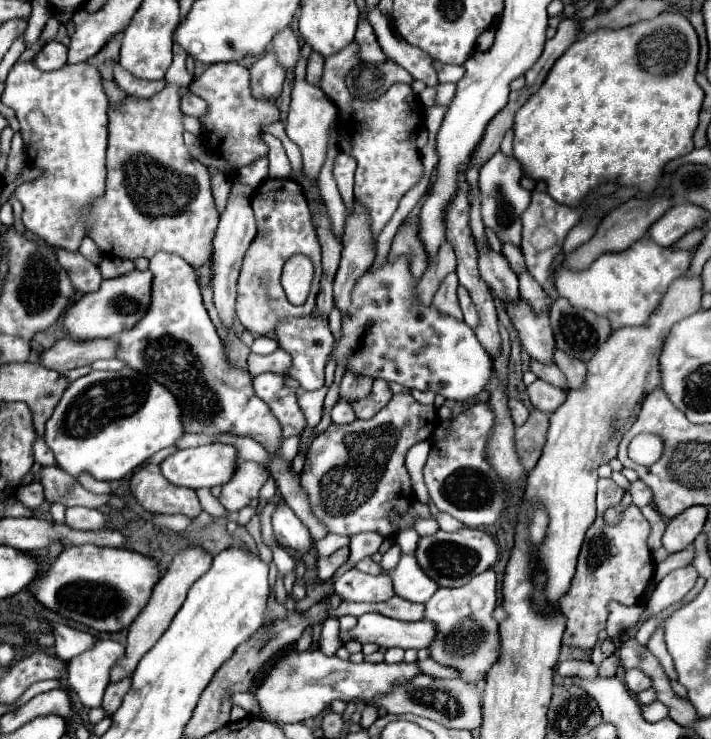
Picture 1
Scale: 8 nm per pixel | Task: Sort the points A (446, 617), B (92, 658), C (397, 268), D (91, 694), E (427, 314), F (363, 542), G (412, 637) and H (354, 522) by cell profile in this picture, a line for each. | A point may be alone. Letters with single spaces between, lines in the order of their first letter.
A
B D
C E
F
G
H

